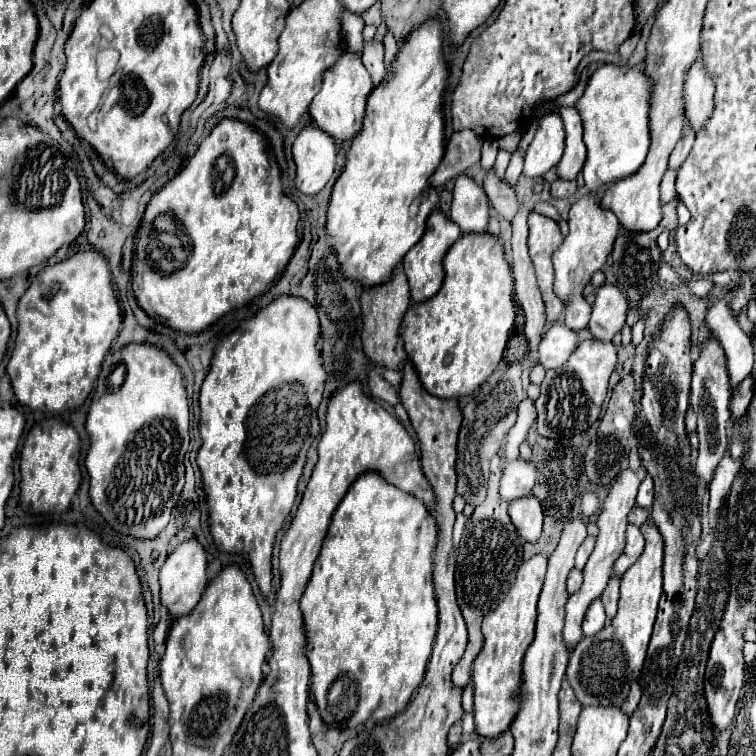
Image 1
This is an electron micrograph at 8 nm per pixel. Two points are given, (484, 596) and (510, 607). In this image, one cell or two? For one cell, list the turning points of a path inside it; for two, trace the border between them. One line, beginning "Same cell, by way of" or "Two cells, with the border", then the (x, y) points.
Two cells, with the border (484, 639), (481, 632), (482, 621), (490, 611), (495, 610), (504, 600), (512, 586), (513, 580), (516, 578), (518, 568)

